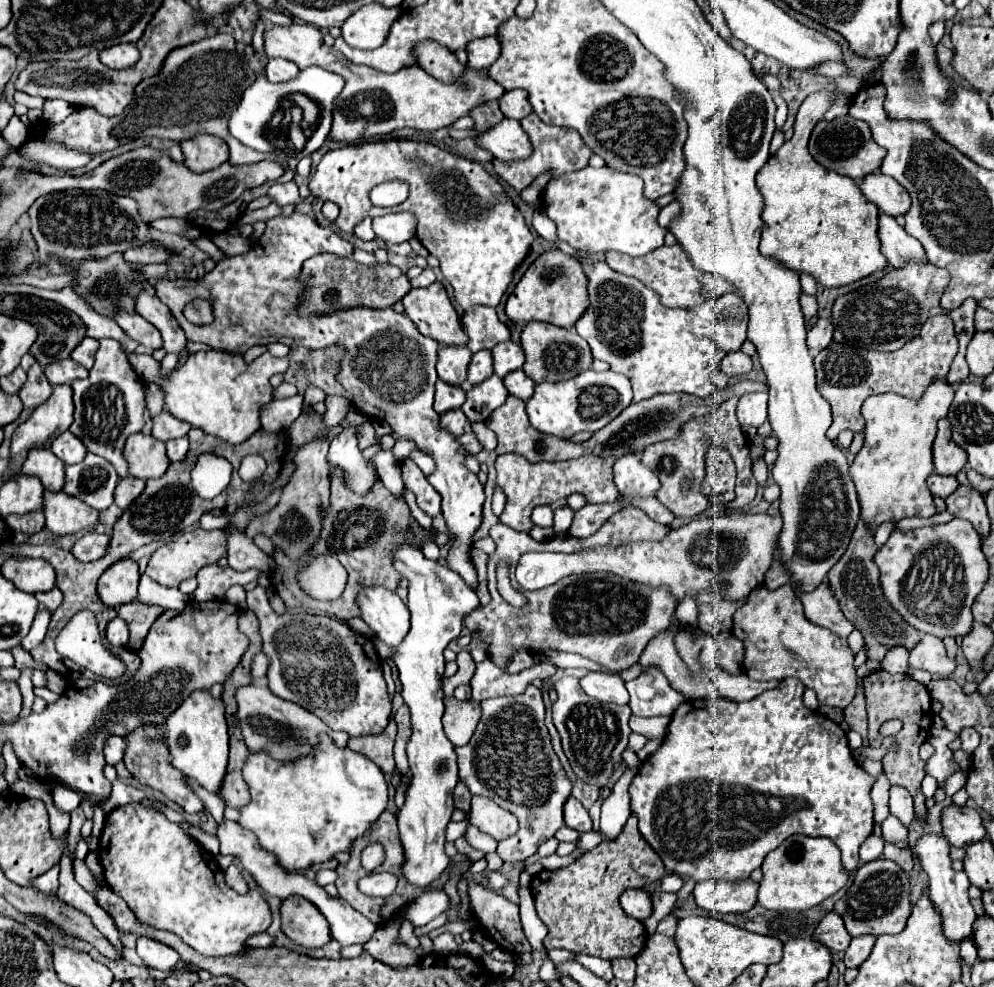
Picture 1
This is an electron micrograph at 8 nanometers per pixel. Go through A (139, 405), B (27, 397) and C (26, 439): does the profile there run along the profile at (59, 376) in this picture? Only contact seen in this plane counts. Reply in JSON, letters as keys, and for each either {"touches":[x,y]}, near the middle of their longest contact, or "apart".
{"A":{"touches":[80,378]},"B":{"touches":[47,377]},"C":{"touches":[62,384]}}

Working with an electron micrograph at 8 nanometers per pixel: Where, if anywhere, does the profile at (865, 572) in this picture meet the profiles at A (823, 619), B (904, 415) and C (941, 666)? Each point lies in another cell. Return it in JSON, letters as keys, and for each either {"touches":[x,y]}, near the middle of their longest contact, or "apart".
{"A":{"touches":[839,605]},"B":{"touches":[867,525]},"C":{"touches":[917,642]}}

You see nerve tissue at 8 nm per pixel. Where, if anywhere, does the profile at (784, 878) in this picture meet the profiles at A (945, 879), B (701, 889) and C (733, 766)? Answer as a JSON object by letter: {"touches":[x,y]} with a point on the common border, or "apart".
{"A":"apart","B":{"touches":[757,892]},"C":{"touches":[812,836]}}

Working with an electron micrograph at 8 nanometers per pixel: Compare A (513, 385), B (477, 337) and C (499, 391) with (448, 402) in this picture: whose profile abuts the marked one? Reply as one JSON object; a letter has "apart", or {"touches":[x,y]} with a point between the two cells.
{"A":"apart","B":"apart","C":{"touches":[465,397]}}

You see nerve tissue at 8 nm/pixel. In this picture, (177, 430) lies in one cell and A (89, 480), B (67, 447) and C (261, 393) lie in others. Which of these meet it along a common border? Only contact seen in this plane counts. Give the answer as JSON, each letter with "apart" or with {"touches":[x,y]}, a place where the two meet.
{"A":"apart","B":"apart","C":{"touches":[176,417]}}

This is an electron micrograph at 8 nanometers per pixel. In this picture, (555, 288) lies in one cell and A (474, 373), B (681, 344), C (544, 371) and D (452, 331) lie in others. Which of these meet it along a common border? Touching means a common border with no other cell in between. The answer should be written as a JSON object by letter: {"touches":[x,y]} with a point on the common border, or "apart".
{"A":"apart","B":{"touches":[588,301]},"C":{"touches":[548,322]},"D":"apart"}

